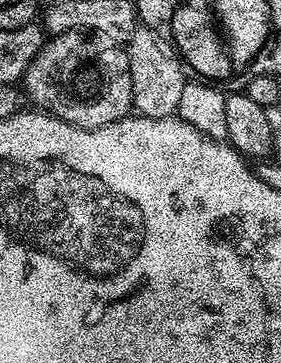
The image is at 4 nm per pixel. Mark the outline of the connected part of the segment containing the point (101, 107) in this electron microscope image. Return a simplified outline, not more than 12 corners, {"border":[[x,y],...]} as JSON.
{"border":[[53,35],[22,75],[39,111],[81,130],[134,105],[129,53]]}

